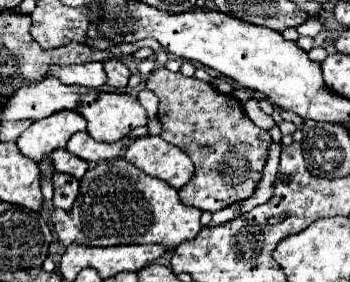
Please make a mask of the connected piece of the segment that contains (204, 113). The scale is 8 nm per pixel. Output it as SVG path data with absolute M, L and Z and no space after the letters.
M159 66L147 80L147 88L159 98L159 120L163 124L161 138L179 146L195 164L195 176L179 190L179 198L185 200L187 206L195 206L201 210L215 212L225 208L233 202L245 200L253 194L257 180L261 178L261 170L267 158L267 146L271 144L271 136L267 130L255 126L239 100L217 92L211 84L201 82L197 78L187 78L181 72L169 72L167 68Z

